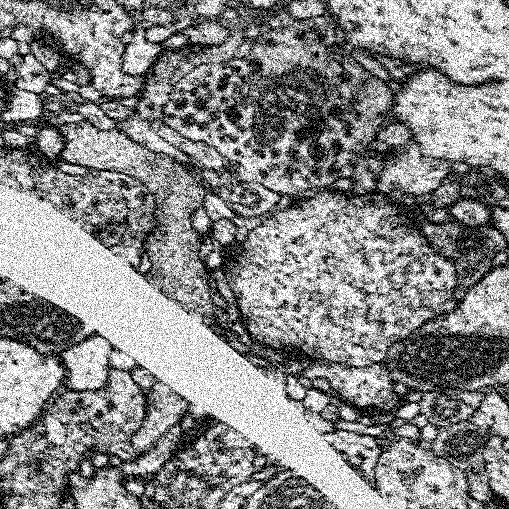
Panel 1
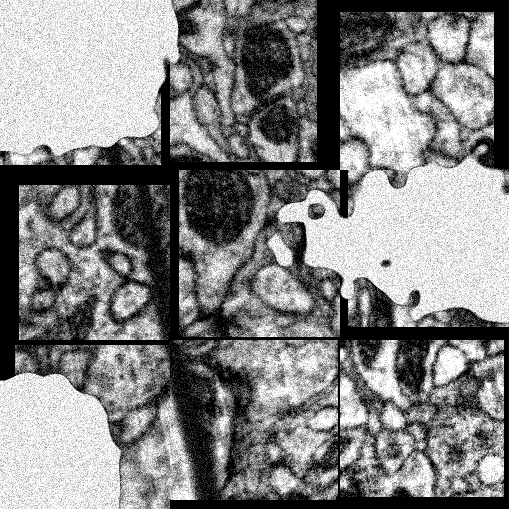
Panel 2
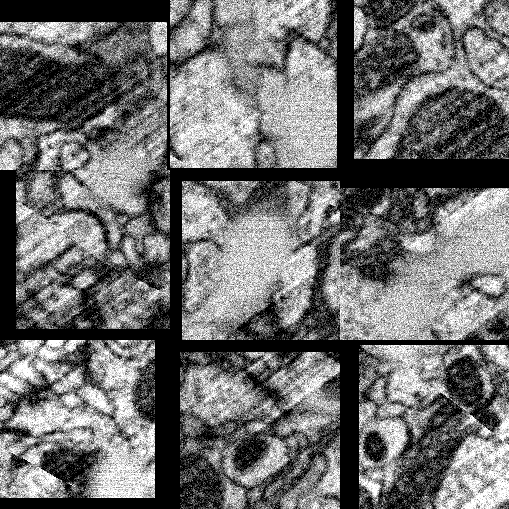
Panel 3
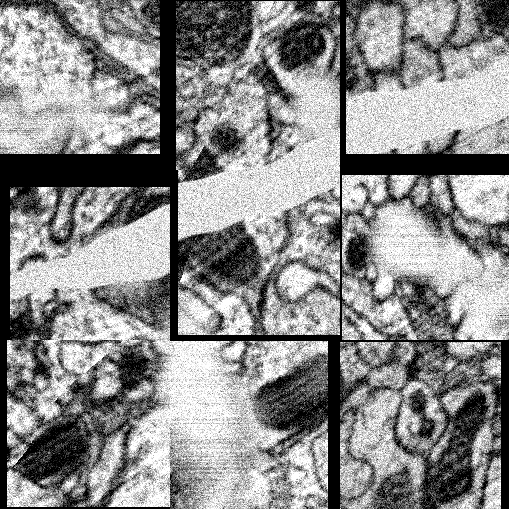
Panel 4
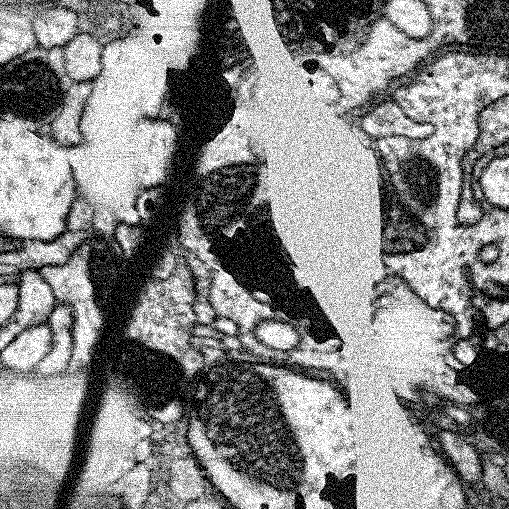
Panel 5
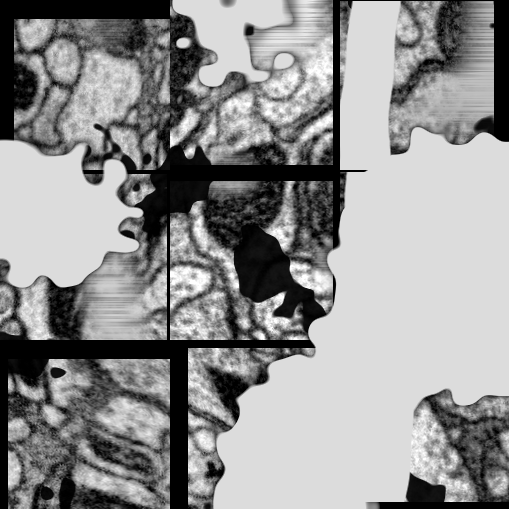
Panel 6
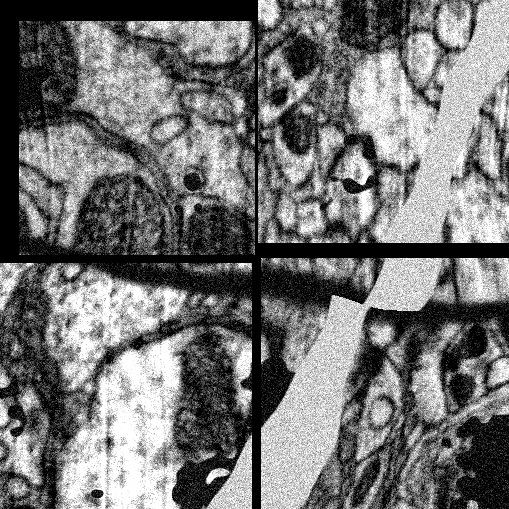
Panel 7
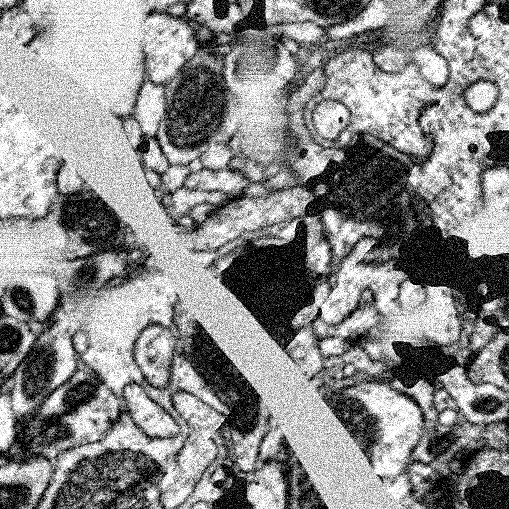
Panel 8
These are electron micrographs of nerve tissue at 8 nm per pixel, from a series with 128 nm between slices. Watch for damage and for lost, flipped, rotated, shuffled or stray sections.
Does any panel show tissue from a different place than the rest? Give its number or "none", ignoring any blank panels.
1

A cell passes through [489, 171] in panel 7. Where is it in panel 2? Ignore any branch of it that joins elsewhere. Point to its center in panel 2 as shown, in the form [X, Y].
[448, 140]

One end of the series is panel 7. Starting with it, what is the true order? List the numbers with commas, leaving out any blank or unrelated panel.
7, 2, 6, 5, 4, 8, 3

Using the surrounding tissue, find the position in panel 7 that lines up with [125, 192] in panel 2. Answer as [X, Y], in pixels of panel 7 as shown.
[94, 222]

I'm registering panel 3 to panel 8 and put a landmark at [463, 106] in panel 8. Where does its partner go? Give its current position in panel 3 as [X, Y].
[475, 301]

